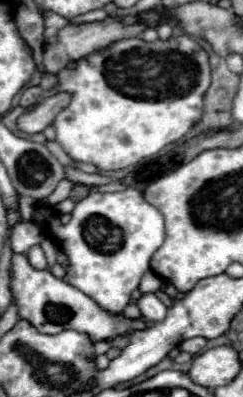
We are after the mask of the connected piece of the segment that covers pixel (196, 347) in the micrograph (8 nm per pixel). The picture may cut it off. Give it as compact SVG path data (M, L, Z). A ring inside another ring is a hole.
M189 338L189 340L179 344L179 350L181 352L189 352L191 356L195 356L195 354L199 354L205 348L205 344L207 344L205 338Z

